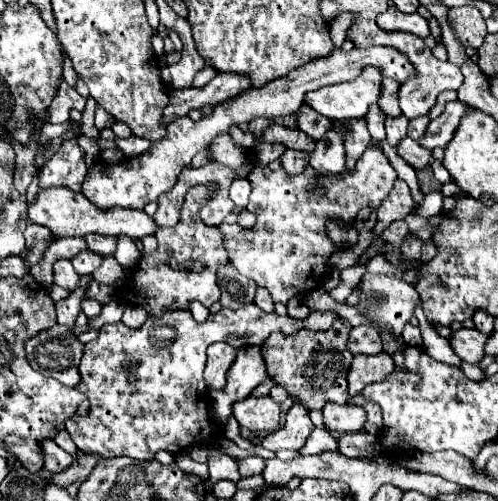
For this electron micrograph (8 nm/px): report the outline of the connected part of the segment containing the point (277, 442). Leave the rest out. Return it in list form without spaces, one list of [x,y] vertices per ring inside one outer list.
[[[293,404],[293,408],[285,416],[285,426],[279,430],[269,432],[263,440],[261,446],[267,450],[299,450],[307,436],[313,432],[313,422],[309,418],[309,410],[301,404]]]

